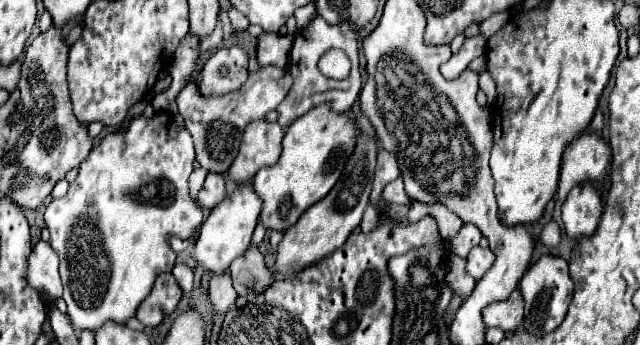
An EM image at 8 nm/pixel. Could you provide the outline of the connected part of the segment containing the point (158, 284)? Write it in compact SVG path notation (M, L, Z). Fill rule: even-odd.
M161 274L155 280L155 286L151 294L145 298L145 302L137 310L137 318L145 326L157 326L161 320L175 310L175 306L181 300L181 288L173 274Z

